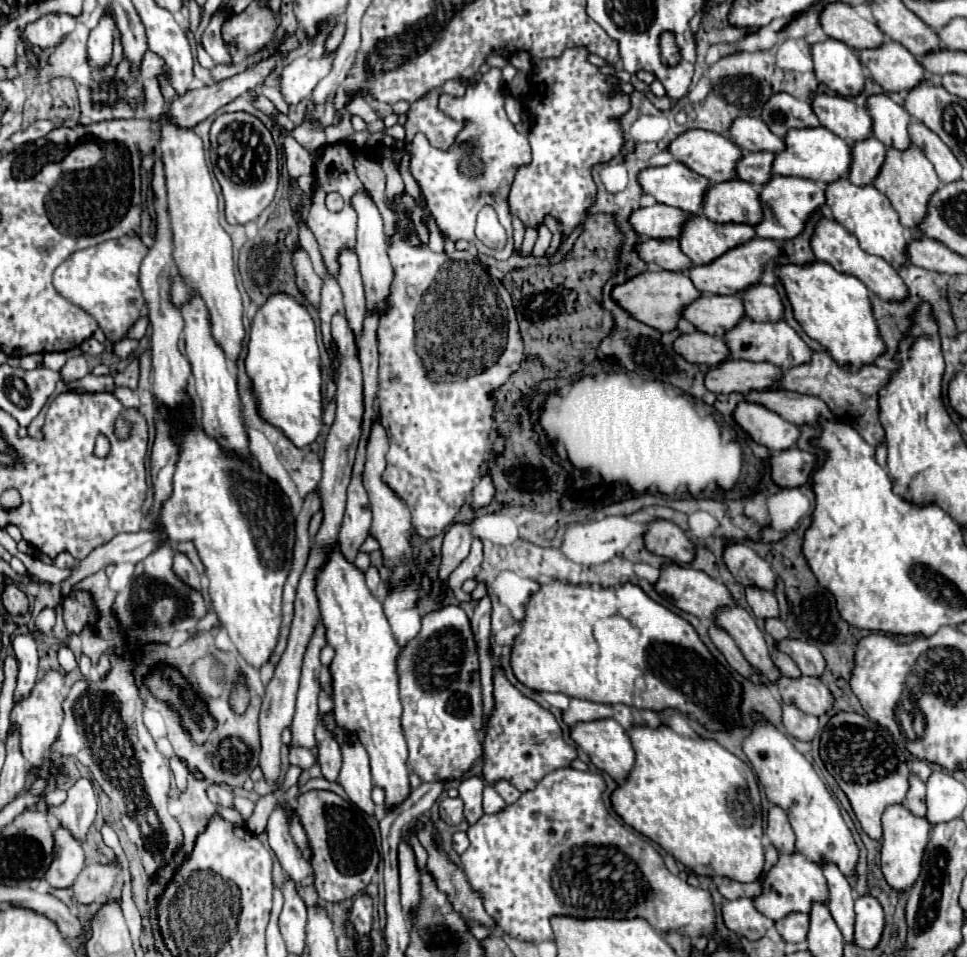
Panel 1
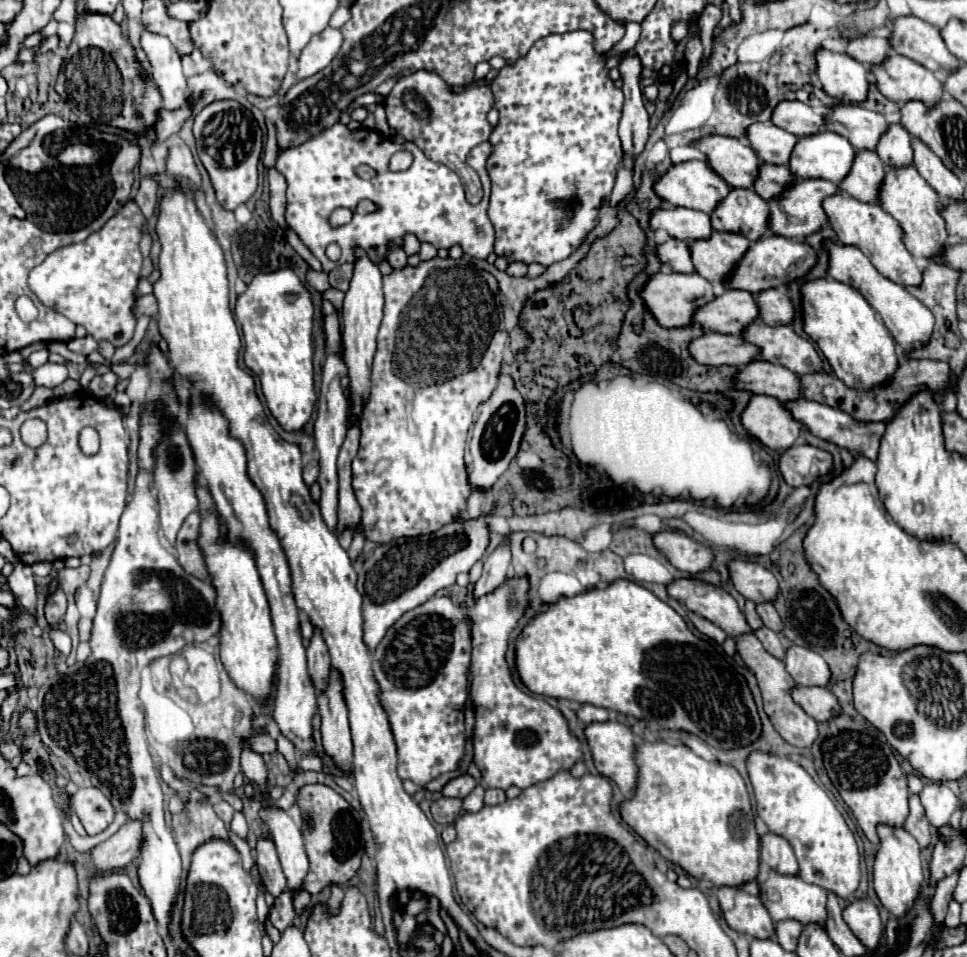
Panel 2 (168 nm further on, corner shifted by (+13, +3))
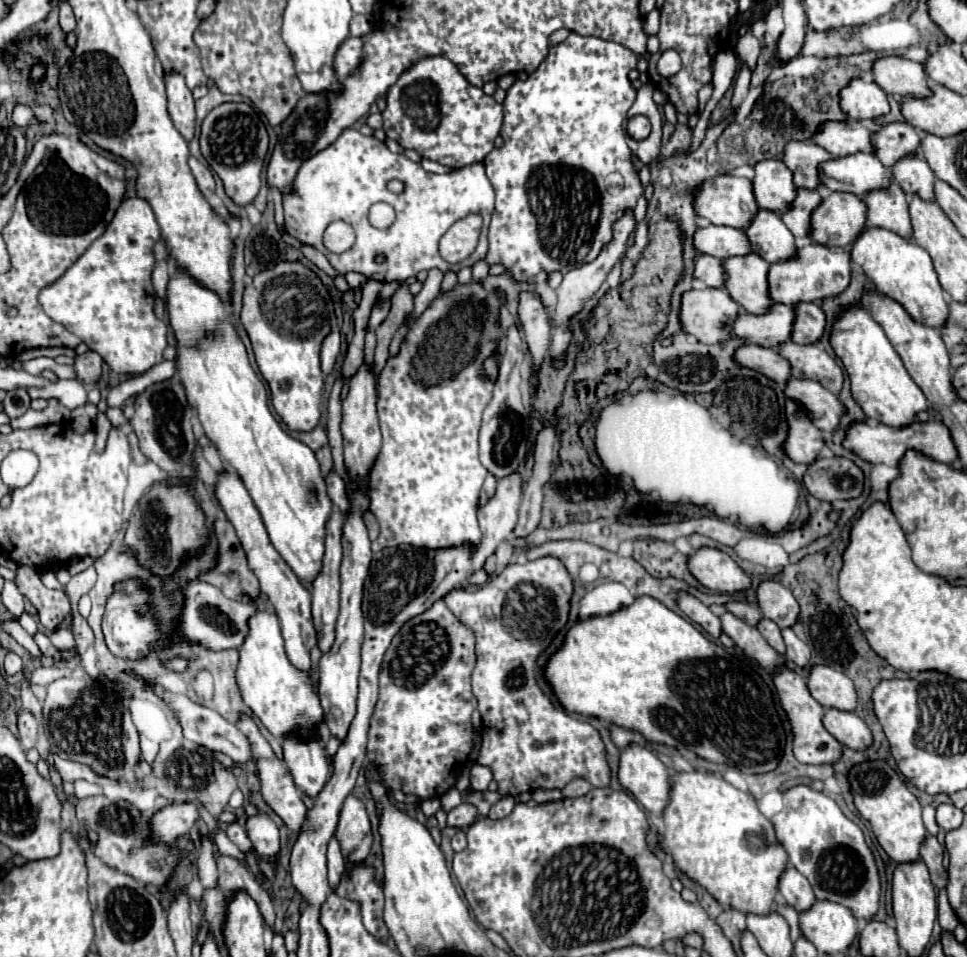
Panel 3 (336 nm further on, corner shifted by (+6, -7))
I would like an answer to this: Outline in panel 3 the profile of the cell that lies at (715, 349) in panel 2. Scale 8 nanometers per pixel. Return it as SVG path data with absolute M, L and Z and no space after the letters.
M745 343L735 351L735 361L747 369L759 371L761 375L777 383L787 383L791 377L791 365L785 357L779 355L777 349L765 349L753 343Z

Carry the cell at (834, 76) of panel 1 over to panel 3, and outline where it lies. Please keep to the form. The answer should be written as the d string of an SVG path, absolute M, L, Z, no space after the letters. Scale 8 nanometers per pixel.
M853 79L841 91L841 109L851 119L877 119L889 113L889 101L885 91L863 79Z

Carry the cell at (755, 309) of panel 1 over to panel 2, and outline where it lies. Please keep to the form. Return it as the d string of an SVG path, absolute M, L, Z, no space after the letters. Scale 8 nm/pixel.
M766 289L756 293L756 307L760 307L760 321L766 325L790 325L794 317L794 307L790 303L788 291L780 289Z

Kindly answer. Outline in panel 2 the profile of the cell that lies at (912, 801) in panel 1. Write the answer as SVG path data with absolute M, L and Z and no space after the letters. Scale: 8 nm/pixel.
M910 795L910 815L904 823L904 829L916 837L916 841L920 843L920 847L928 847L930 845L930 823L924 815L922 803L918 799L918 795Z

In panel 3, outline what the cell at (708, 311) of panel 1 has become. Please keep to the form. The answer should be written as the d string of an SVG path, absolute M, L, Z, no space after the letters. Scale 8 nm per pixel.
M775 303L771 311L765 315L739 313L737 321L733 323L733 335L757 343L761 347L777 349L781 343L791 339L793 323L795 323L795 307Z

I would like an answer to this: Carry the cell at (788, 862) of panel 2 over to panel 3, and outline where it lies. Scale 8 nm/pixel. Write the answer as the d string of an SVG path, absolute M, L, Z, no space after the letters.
M789 867L781 875L781 879L779 879L779 891L785 897L787 905L791 905L799 913L805 913L817 901L815 895L813 895L813 889L809 885L809 881L795 867Z

